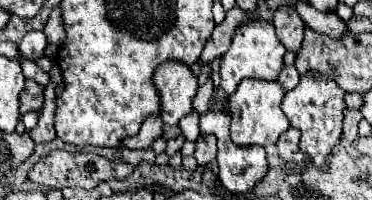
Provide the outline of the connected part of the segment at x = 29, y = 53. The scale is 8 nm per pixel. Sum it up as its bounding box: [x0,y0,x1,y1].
[18,31,46,59]

